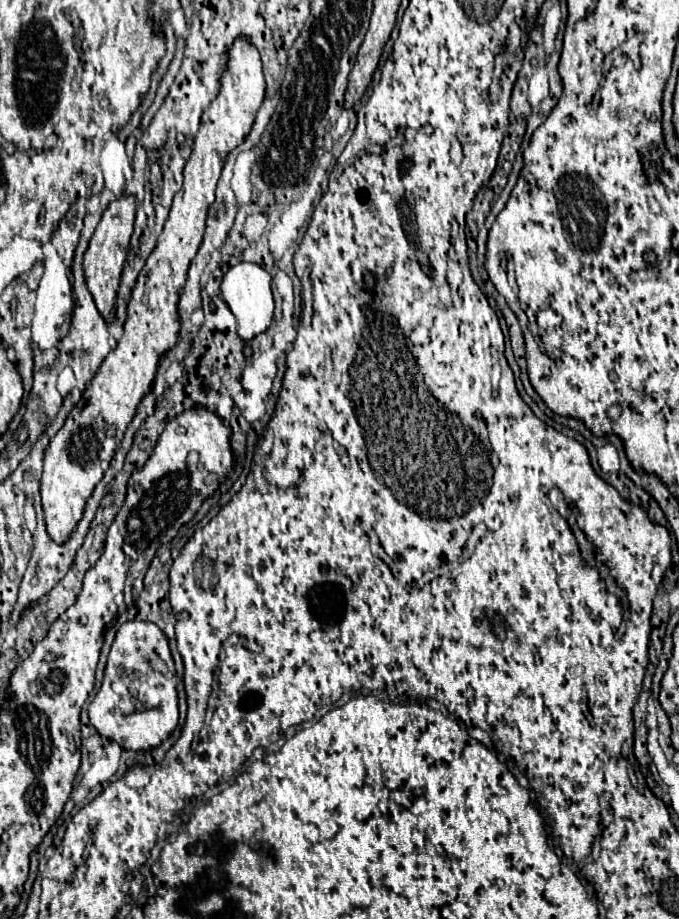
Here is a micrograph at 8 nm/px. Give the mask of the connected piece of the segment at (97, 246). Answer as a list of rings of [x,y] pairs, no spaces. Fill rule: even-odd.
[[[120,196],[116,200],[112,200],[94,234],[90,240],[90,246],[84,254],[84,276],[86,276],[86,284],[90,294],[94,296],[94,302],[98,306],[98,310],[102,312],[102,316],[106,320],[114,320],[114,302],[116,302],[116,292],[118,292],[118,282],[120,282],[120,274],[124,268],[124,260],[126,260],[126,252],[128,252],[128,244],[130,244],[130,236],[132,236],[132,226],[134,226],[134,212],[136,212],[136,198],[134,196]]]

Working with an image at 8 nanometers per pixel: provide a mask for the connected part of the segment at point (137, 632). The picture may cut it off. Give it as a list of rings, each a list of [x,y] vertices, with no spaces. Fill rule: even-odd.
[[[124,622],[118,632],[116,638],[112,642],[110,654],[108,654],[108,662],[106,662],[106,672],[104,672],[104,680],[102,680],[102,688],[96,694],[96,698],[92,700],[90,708],[90,724],[100,732],[100,736],[104,740],[116,740],[124,750],[150,750],[154,746],[158,746],[160,742],[164,742],[170,732],[176,728],[178,724],[178,696],[176,696],[176,670],[174,670],[174,662],[170,656],[170,648],[168,648],[168,640],[162,634],[162,630],[152,624],[152,622]],[[156,654],[156,658],[162,660],[160,666],[150,664],[150,656]],[[126,682],[124,688],[114,688],[114,684]]]

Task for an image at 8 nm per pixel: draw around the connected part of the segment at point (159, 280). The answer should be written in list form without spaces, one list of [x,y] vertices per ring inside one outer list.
[[[238,36],[228,50],[226,68],[220,76],[220,92],[202,114],[200,130],[194,136],[192,154],[184,166],[184,184],[174,196],[156,248],[146,258],[146,264],[130,292],[124,334],[116,348],[104,358],[90,384],[84,388],[82,402],[72,408],[64,426],[56,432],[44,450],[44,472],[40,484],[42,508],[48,534],[58,544],[70,538],[74,526],[82,518],[86,500],[110,466],[110,460],[120,440],[124,438],[126,426],[134,418],[140,400],[152,390],[158,360],[178,342],[180,318],[176,304],[186,282],[188,266],[196,256],[204,236],[206,214],[208,206],[214,202],[220,170],[228,152],[242,144],[244,136],[250,132],[254,116],[264,100],[264,90],[266,82],[260,54],[246,36]]]

